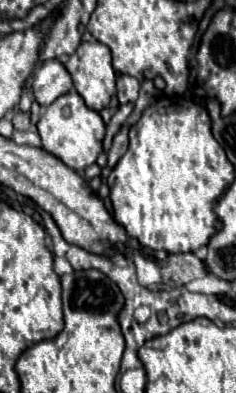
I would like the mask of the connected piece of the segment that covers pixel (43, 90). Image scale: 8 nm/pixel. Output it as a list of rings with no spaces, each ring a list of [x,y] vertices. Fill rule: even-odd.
[[[46,60],[34,72],[34,96],[40,106],[52,104],[56,98],[72,90],[72,78],[60,60]]]

